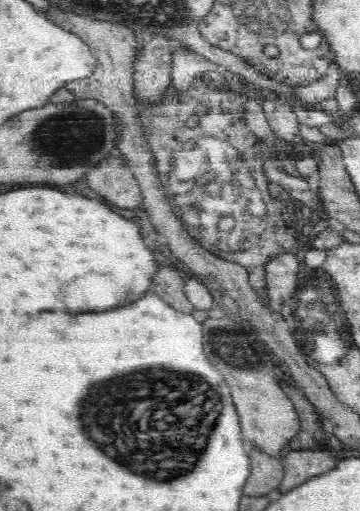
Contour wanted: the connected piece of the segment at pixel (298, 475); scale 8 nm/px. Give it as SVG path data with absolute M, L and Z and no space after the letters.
M313 449L291 451L281 458L284 477L278 490L286 493L288 490L308 482L310 478L329 472L337 463L338 461L333 458L333 453L329 456L327 452Z

